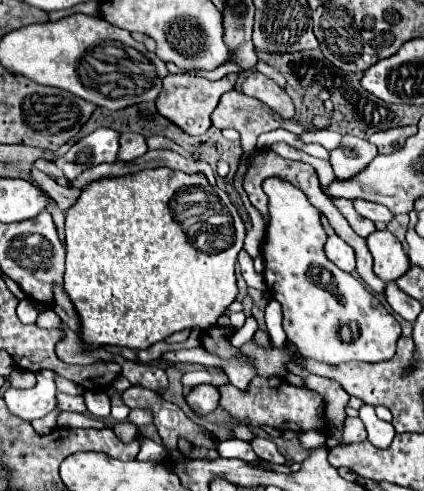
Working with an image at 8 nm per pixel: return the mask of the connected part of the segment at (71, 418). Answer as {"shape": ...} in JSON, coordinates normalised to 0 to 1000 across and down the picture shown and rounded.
{"shape":[[[149,835],[149,839],[134,839],[134,868],[153,868],[153,872],[248,872],[248,859],[210,851],[200,843]]]}

